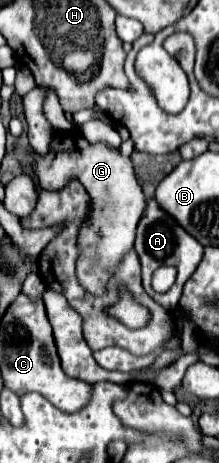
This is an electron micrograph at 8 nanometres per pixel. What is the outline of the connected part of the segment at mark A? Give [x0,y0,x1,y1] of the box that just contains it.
[135,198,203,310]

